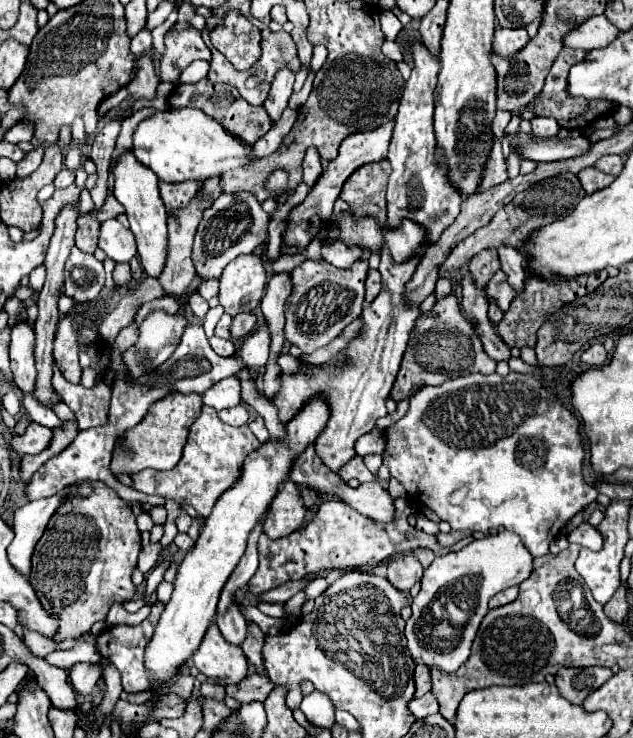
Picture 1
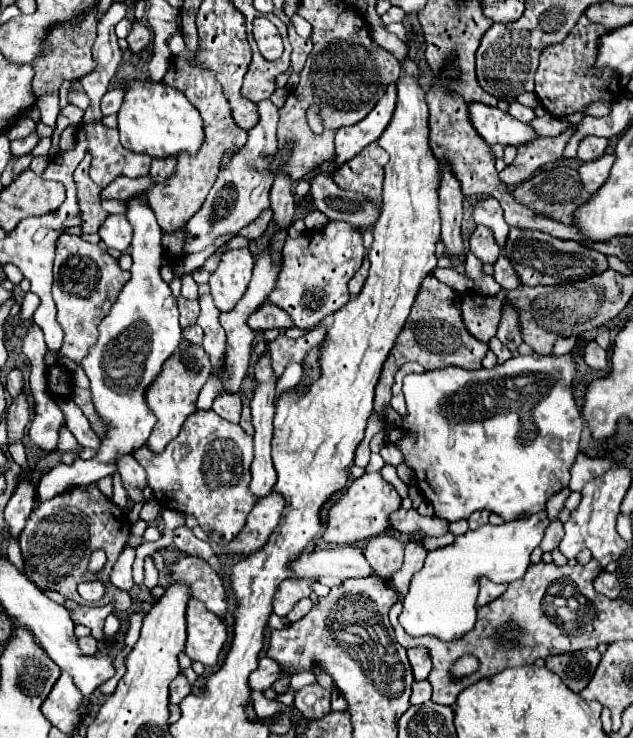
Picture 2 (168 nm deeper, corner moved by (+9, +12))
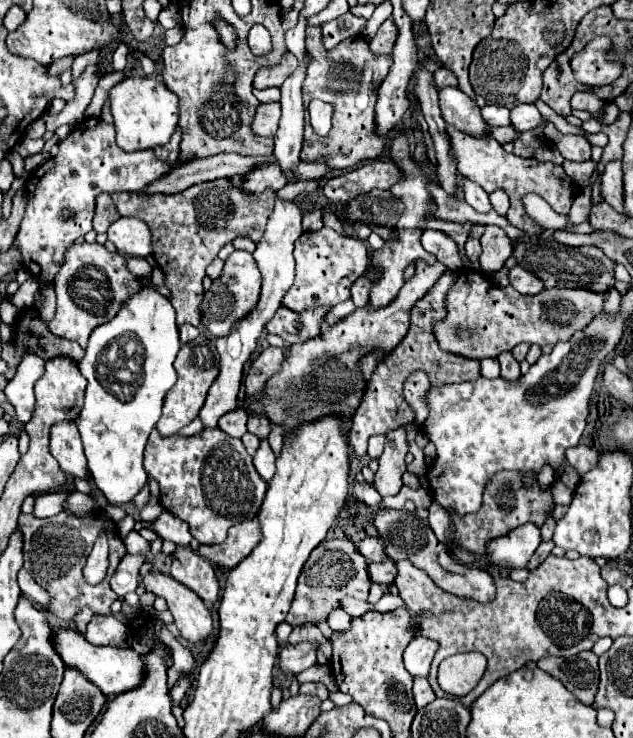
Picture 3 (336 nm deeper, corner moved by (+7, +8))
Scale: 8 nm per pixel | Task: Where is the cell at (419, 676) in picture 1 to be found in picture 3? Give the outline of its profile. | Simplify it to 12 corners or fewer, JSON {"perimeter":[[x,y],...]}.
{"perimeter":[[414,638],[404,650],[406,670],[426,678],[438,650],[434,640]]}

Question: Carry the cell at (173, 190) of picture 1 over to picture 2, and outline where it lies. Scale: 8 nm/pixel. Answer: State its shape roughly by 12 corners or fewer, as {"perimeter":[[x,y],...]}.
{"perimeter":[[176,158],[152,160],[150,176],[162,182],[172,176]]}

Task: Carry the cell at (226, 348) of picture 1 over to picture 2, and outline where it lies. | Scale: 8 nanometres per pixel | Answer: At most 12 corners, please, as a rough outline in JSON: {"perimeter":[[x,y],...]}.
{"perimeter":[[192,324],[182,330],[182,338],[194,344],[202,342],[202,328]]}

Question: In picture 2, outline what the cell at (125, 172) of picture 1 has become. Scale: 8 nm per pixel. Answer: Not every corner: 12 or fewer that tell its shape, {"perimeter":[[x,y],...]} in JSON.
{"perimeter":[[128,200],[132,278],[80,362],[106,432],[40,478],[40,502],[114,476],[146,444],[146,388],[182,340],[162,230]]}

